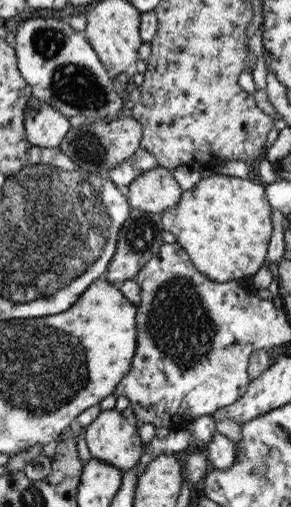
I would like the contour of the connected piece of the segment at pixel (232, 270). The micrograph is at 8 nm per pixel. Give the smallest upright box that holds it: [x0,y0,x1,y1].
[160,171,272,283]

